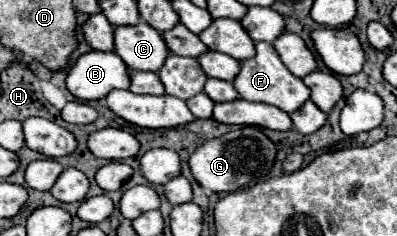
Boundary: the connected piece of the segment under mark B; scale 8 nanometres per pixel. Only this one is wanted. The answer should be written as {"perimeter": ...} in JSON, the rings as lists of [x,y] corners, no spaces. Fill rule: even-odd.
{"perimeter":[[[92,50],[68,70],[66,86],[80,100],[100,100],[116,88],[130,88],[130,68],[114,52]]]}

